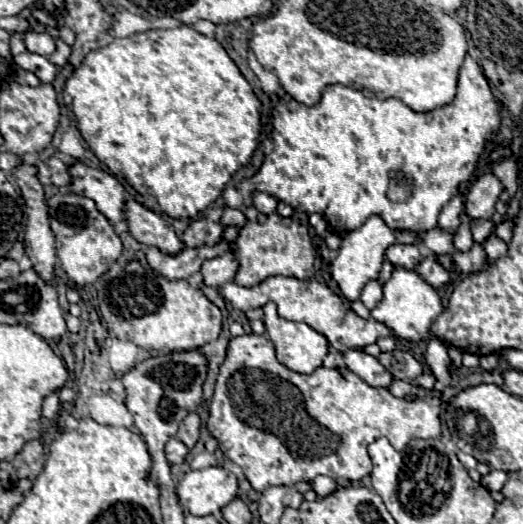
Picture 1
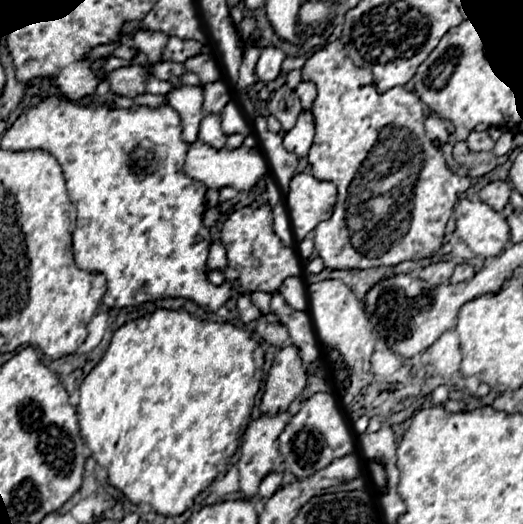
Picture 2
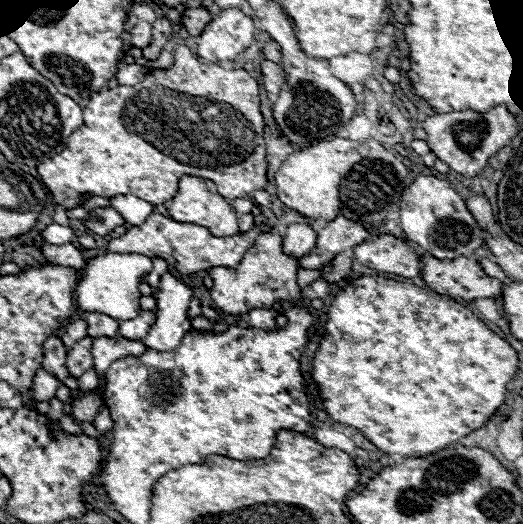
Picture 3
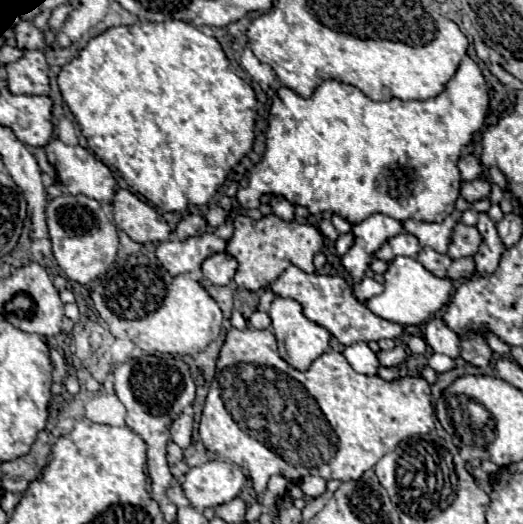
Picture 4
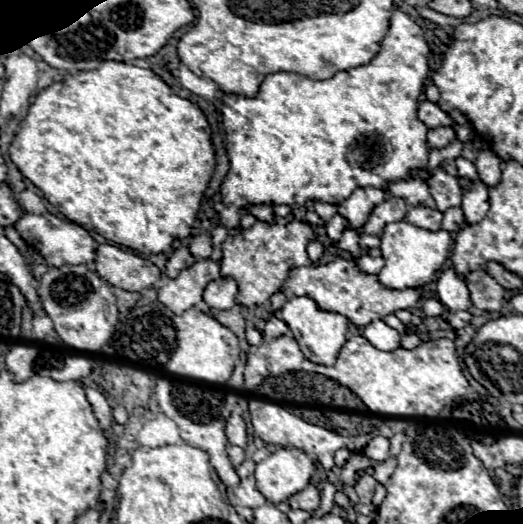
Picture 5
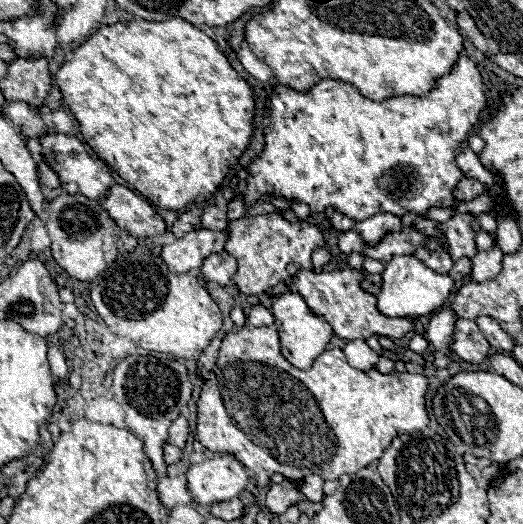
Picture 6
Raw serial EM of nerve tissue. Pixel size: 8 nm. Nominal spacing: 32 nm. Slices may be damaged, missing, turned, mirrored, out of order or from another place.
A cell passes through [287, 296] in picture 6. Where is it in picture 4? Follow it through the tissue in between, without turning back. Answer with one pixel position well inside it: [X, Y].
[300, 342]

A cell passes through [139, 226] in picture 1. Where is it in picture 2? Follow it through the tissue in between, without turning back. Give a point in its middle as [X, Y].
[285, 382]

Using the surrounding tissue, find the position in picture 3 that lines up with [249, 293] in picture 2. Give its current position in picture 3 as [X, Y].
[297, 289]

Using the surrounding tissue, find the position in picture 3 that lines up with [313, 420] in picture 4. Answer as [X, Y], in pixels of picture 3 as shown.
[155, 134]

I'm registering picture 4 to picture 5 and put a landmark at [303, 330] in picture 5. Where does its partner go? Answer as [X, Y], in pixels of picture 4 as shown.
[286, 329]

